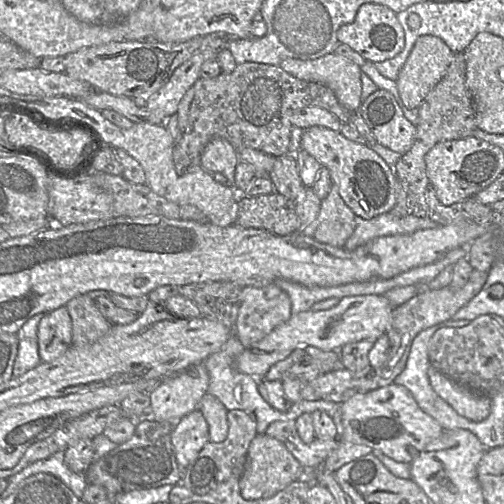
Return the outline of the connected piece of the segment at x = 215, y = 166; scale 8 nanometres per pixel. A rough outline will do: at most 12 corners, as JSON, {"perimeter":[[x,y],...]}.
{"perimeter":[[223,138],[212,139],[200,161],[221,173],[234,188],[237,150]]}

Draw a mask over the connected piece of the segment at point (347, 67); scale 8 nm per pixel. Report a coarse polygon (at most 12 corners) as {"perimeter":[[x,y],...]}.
{"perimeter":[[335,52],[285,59],[293,77],[326,85],[347,110],[361,100],[361,68]]}

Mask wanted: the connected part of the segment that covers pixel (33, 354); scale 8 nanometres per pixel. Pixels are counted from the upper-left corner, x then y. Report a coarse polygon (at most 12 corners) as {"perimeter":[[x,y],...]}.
{"perimeter":[[45,314],[34,315],[18,331],[13,377],[42,362],[37,330]]}

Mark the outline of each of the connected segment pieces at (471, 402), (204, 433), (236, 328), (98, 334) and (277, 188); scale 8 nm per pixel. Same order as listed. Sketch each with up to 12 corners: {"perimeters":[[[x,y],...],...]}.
{"perimeters":[[[433,366],[437,395],[459,415],[479,422],[491,398],[453,381]],[[198,409],[173,425],[171,442],[181,470],[209,442]],[[275,283],[242,288],[231,333],[249,348],[292,316]],[[87,294],[65,307],[71,346],[91,344],[113,326]],[[275,157],[267,177],[295,201],[305,188],[295,157]]]}

